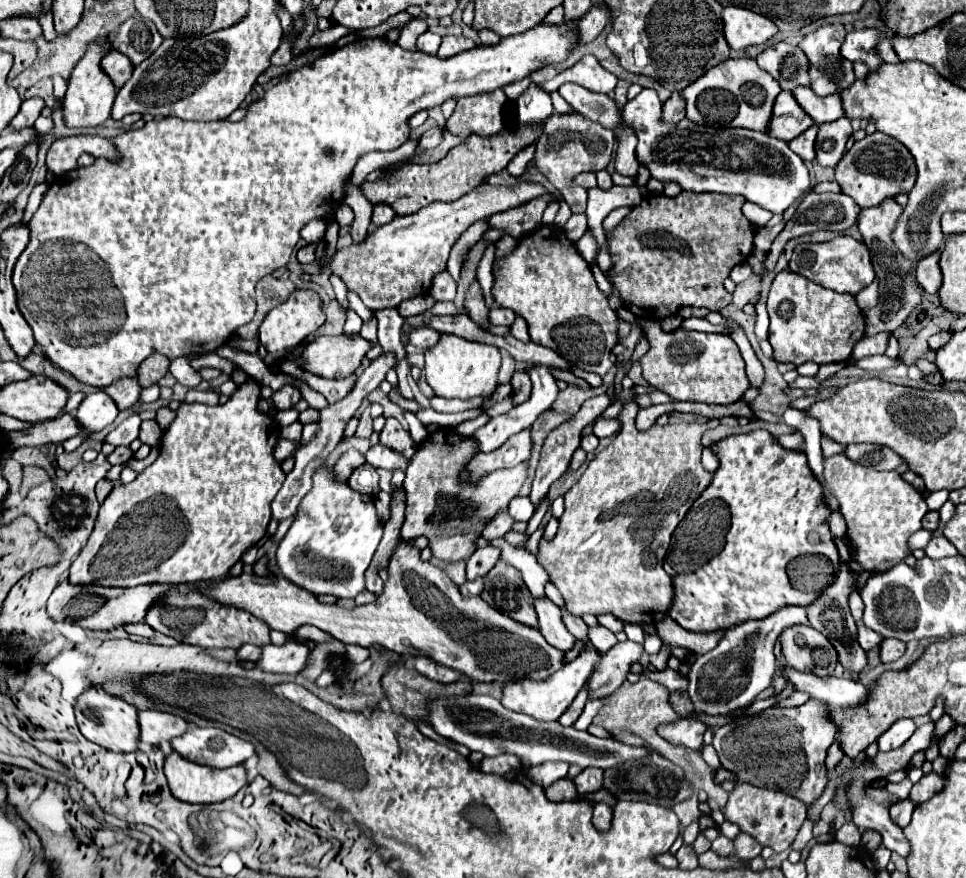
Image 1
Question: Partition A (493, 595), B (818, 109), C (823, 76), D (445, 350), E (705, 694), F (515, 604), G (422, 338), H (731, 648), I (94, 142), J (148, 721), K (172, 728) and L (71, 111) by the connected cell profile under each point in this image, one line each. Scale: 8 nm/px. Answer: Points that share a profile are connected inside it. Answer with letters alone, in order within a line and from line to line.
A F
B
C
D
E H
G
I
J K
L

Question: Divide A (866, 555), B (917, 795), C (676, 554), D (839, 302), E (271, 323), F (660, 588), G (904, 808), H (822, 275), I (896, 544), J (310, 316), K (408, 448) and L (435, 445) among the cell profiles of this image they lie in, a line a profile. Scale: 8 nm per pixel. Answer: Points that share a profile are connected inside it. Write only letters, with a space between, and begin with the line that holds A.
A I
B
C
D
E J
F
G
H
K
L

